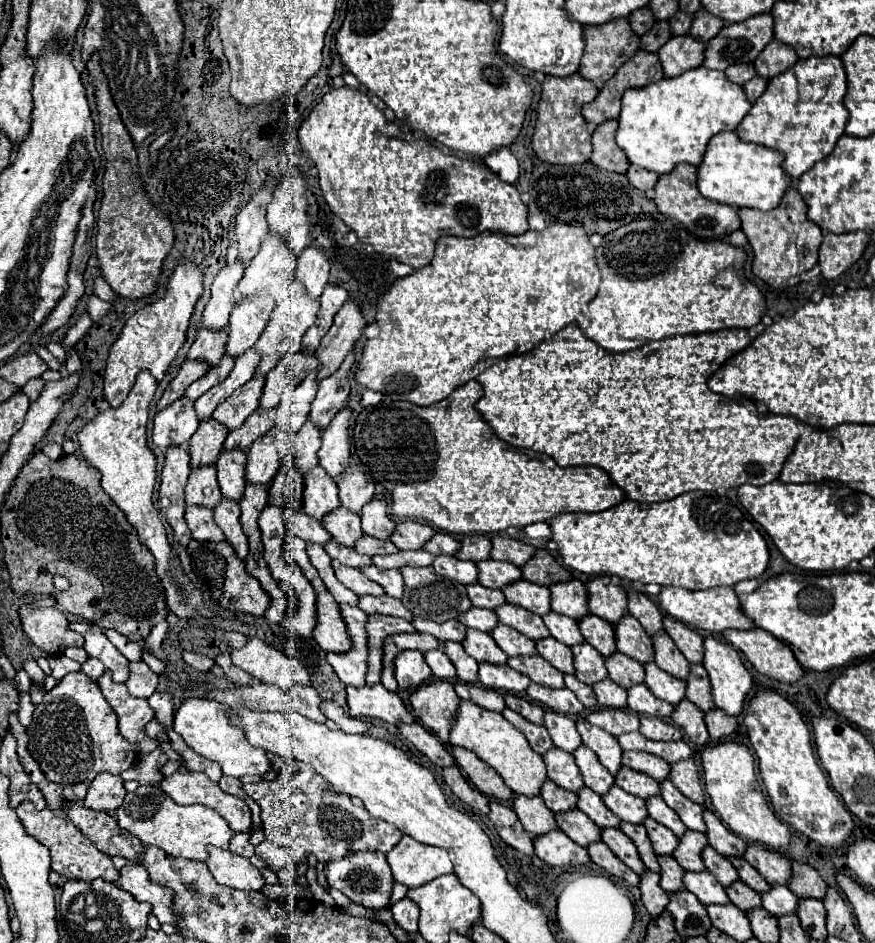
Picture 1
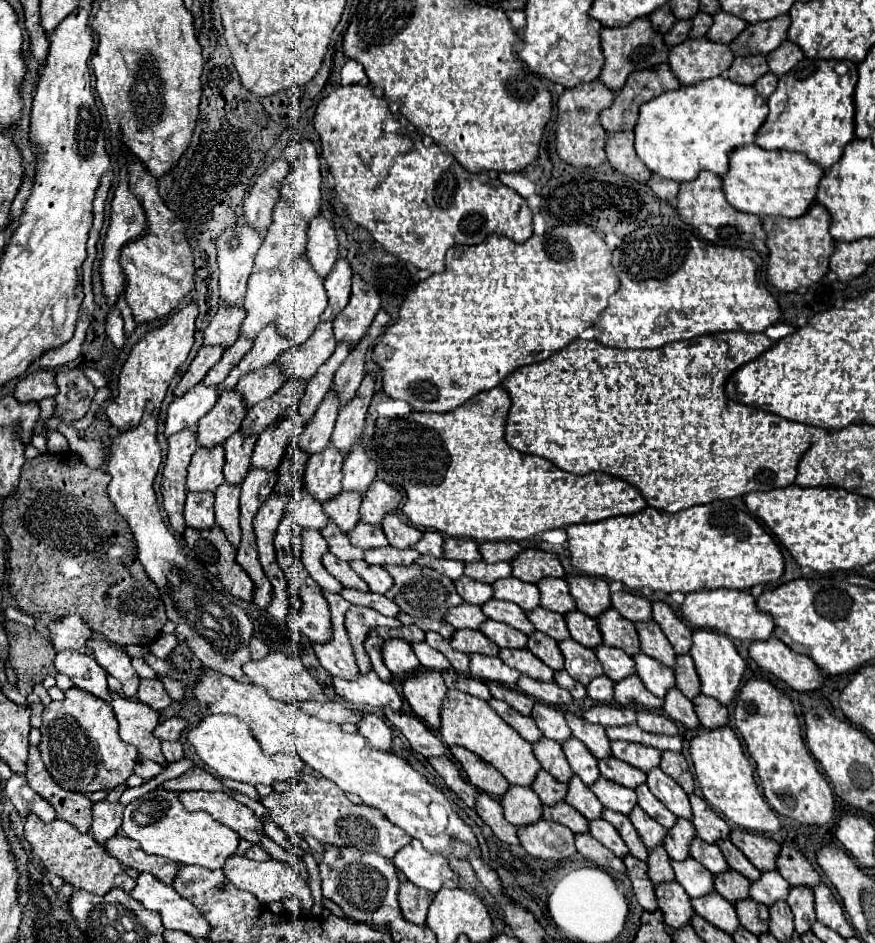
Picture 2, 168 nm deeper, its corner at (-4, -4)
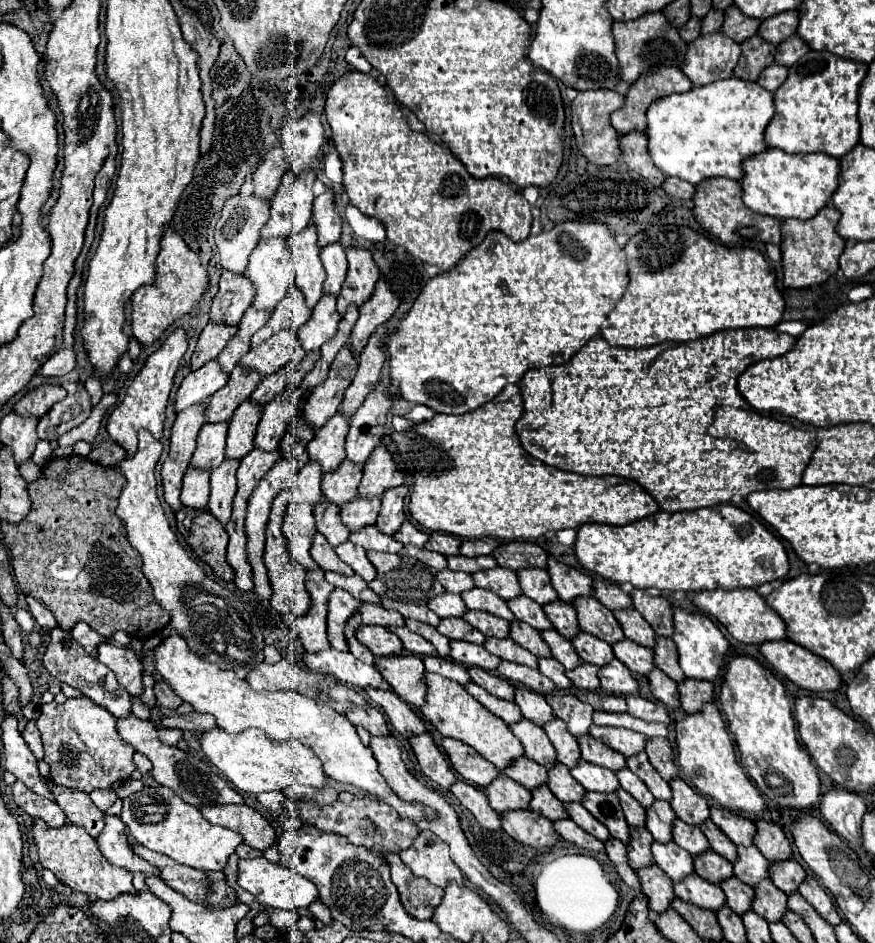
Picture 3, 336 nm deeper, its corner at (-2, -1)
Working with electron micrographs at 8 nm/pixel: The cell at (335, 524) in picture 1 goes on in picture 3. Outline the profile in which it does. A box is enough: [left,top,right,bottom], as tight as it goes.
[321,460,363,506]

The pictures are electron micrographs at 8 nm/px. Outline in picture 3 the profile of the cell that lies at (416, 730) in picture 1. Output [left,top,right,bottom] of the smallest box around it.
[365,688,427,738]

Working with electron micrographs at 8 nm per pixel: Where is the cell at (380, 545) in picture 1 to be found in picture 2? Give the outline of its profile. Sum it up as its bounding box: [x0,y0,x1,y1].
[349,521,389,551]

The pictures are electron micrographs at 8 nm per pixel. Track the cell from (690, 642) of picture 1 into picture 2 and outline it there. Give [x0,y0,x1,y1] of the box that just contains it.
[653,603,693,655]

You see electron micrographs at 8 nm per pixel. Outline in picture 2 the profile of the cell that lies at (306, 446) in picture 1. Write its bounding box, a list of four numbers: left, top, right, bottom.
[295,391,339,455]

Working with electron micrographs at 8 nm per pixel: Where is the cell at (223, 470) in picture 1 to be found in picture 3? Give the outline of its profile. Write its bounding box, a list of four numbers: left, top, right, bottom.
[225,400,263,460]

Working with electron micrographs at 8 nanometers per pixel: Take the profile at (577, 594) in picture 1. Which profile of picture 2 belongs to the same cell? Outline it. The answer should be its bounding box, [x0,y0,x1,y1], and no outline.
[537,577,575,615]

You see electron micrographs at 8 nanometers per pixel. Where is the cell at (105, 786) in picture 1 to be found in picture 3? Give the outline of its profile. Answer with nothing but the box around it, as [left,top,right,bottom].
[97,816,159,876]

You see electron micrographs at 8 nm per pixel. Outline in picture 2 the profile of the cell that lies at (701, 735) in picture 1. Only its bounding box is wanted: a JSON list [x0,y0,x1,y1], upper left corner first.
[663,689,699,729]

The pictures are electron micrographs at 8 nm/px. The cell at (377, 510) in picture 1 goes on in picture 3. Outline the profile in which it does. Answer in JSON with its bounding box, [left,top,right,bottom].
[359,444,403,496]

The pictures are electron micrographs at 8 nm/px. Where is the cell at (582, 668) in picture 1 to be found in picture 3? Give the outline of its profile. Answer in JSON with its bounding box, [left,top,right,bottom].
[541,630,581,670]

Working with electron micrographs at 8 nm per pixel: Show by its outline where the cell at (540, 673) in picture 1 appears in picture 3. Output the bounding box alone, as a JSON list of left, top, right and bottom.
[483,638,537,668]

